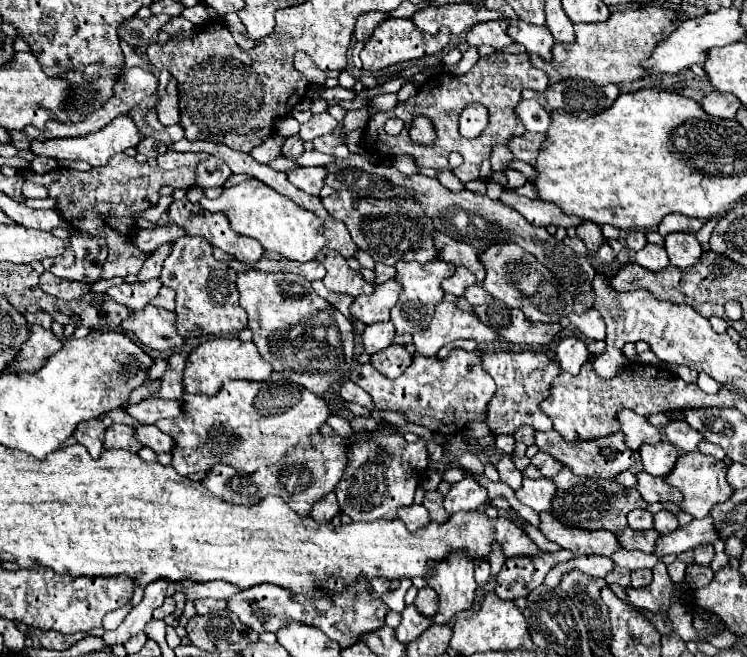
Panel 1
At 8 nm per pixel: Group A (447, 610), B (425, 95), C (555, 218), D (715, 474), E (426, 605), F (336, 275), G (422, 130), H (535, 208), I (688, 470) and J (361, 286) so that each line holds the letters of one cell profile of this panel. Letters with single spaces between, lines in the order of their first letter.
A
B
C H
D I
E
F J
G

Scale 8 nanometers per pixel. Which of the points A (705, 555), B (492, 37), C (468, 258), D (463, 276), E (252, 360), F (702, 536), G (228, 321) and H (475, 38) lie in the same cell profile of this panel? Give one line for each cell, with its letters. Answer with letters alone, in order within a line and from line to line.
A
B H
C
D
E
F
G

